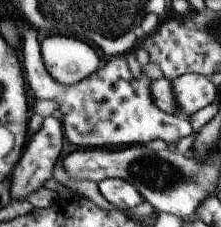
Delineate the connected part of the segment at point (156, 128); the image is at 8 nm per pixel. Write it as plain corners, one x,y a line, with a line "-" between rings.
22,17
18,18
23,24
20,43
20,65
29,97
34,100
57,101
57,107
62,113
61,128
63,134
72,145
84,147
84,149
102,149
102,147
116,147
121,143
127,146
142,145
152,141
152,139
162,139
164,143
169,144
176,143
181,138
186,138
194,133
186,117
164,113
153,104
151,92
149,91
151,80
142,75
136,80
132,79
123,56
116,56
110,59
102,69
96,70
88,78
84,78
71,86
63,86
54,81
43,66
39,42
36,38
37,30
26,23

